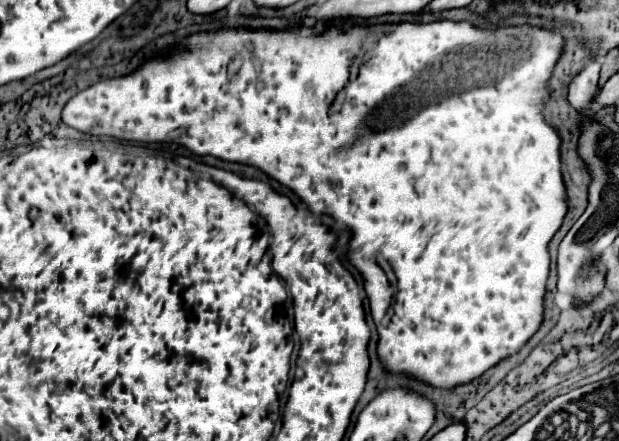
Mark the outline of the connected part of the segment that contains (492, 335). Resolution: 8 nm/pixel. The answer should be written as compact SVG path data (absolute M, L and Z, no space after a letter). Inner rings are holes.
M440 20L440 21L436 21L436 22L432 22L432 23L428 23L428 24L408 24L408 22L400 22L400 24L390 24L390 26L372 26L372 28L364 28L364 26L355 26L355 24L353 24L353 25L352 25L352 26L350 26L350 27L349 27L349 28L348 28L348 29L347 29L347 30L346 30L346 31L344 31L344 32L342 32L342 31L340 31L340 30L339 30L339 29L338 29L338 28L337 28L337 27L336 27L336 26L335 26L335 25L334 25L334 24L333 24L333 23L329 23L329 24L324 24L324 25L325 25L325 26L322 26L322 31L321 31L321 32L317 32L317 31L316 31L316 28L315 28L315 27L314 27L314 26L304 26L304 28L302 28L302 30L300 30L300 28L296 28L296 30L284 30L284 32L270 32L270 30L218 30L218 32L210 32L210 34L194 34L194 36L190 36L190 38L188 38L188 40L186 40L186 42L184 42L184 44L182 44L182 46L178 46L178 48L176 48L176 54L174 54L174 56L172 56L172 58L154 58L154 60L150 60L150 62L146 62L146 64L144 64L144 66L140 66L140 68L138 68L138 70L136 70L136 72L132 72L132 74L128 74L128 76L120 76L120 78L108 78L108 80L100 80L100 82L96 82L96 84L94 84L94 86L90 86L90 88L86 88L86 90L82 90L82 92L78 92L78 94L76 94L76 96L74 96L74 98L70 98L70 102L68 102L68 104L66 104L66 106L64 106L64 110L62 110L62 120L64 120L64 124L68 124L68 126L70 126L70 128L74 128L74 130L80 130L80 132L86 132L86 134L92 134L92 136L110 136L110 138L118 138L118 140L134 140L134 142L176 142L176 144L182 144L182 146L186 146L186 148L188 148L188 150L192 150L192 152L194 152L194 154L198 154L198 156L214 156L214 158L220 158L220 160L226 160L226 162L240 162L240 164L250 164L250 166L256 166L256 168L260 168L260 170L262 170L262 172L266 172L266 174L268 174L268 176L270 176L270 178L274 178L274 180L278 180L278 182L280 182L280 184L284 184L284 186L288 186L288 188L290 188L290 190L294 190L294 192L296 192L296 194L298 194L298 196L300 196L300 198L302 198L302 200L304 200L304 202L306 202L306 204L308 204L308 208L310 208L310 210L312 210L312 212L316 212L316 214L328 214L328 216L332 216L332 218L334 218L334 220L338 220L338 222L344 222L344 224L346 224L346 226L348 226L348 228L350 228L350 230L352 230L352 240L350 240L350 246L348 246L348 258L350 258L350 262L352 262L352 264L354 264L354 266L356 266L356 268L358 268L358 270L360 270L360 272L362 272L362 276L364 276L364 280L368 280L368 278L370 278L370 276L372 276L372 274L368 274L368 272L370 272L370 270L366 270L366 268L374 268L374 266L376 266L376 262L378 262L378 264L380 264L380 270L378 270L378 268L374 268L374 274L376 274L376 276L378 276L378 278L380 278L380 280L372 280L372 284L370 284L370 282L366 282L366 292L368 292L368 296L370 296L370 308L372 308L372 316L374 316L374 322L376 322L376 328L378 328L378 334L380 334L380 340L378 340L378 356L380 356L380 360L382 360L382 362L384 362L384 366L386 366L386 368L388 368L388 370L390 370L390 372L404 372L404 374L412 374L412 376L416 376L416 378L418 378L418 380L422 380L422 382L426 382L426 384L430 384L430 386L436 386L436 388L452 388L452 386L456 386L456 384L462 384L462 382L470 382L470 380L474 380L474 378L478 378L478 376L482 376L482 374L484 374L484 372L486 372L486 370L488 370L488 368L492 368L492 366L494 366L494 364L498 364L498 362L500 362L500 360L504 360L504 358L508 358L508 356L512 356L512 354L514 354L514 352L518 352L518 350L520 350L520 348L522 348L522 344L526 344L526 342L528 342L528 340L530 340L530 336L532 336L532 334L534 334L534 332L536 332L536 330L538 330L538 328L540 328L540 322L542 322L542 316L544 316L544 305L543 305L543 302L544 302L544 296L545 296L545 293L546 293L546 283L547 283L547 280L548 280L548 270L550 270L550 254L548 254L548 242L550 242L550 240L552 240L552 236L554 236L554 234L556 234L556 232L558 232L558 228L560 228L560 224L562 224L562 220L564 220L564 216L566 216L566 188L564 188L564 182L562 182L562 174L560 174L560 138L558 138L558 134L556 134L556 132L554 132L554 128L552 128L552 126L548 126L548 124L546 124L546 122L544 122L544 118L542 118L542 108L544 108L544 100L546 100L546 96L548 96L548 94L546 94L546 82L548 82L548 78L550 78L550 74L552 74L552 68L554 68L554 64L556 64L556 58L558 58L558 56L560 56L560 46L562 46L562 38L560 38L560 36L558 36L558 34L552 34L552 32L546 32L546 30L542 30L542 28L530 28L530 26L518 26L518 28L500 28L500 30L478 30L478 28L474 28L474 26L472 26L472 24L470 24L470 22L450 22L450 20ZM355 30L362 30L362 32L364 32L364 40L376 40L376 44L372 44L372 46L370 46L370 44L368 44L368 48L370 48L370 52L368 52L368 54L366 54L366 56L364 56L364 62L362 62L362 66L360 66L360 70L358 70L358 76L356 76L356 78L354 78L354 82L352 82L352 66L354 66L354 64L356 64L356 60L358 60L358 58L360 58L360 52L362 52L362 48L364 48L364 40L356 40L356 39L355 39L355 37L356 37L356 35L355 35ZM236 54L240 54L240 56L242 56L242 62L244 62L244 64L242 64L242 66L240 66L240 70L238 70L238 72L234 72L234 74L230 74L230 72L228 72L228 62L230 62L230 60L232 60L232 58L234 58L234 56L236 56ZM386 266L388 266L388 268L390 268L390 270L392 270L392 272L396 272L396 276L394 276L394 278L396 278L396 282L398 282L398 278L400 278L400 286L412 286L412 290L410 290L410 288L408 288L408 290L398 290L398 288L396 288L396 284L392 284L392 282L390 282L390 278L386 278L386 276L388 276L388 272L386 272L386 270L384 270L384 268L386 268Z

